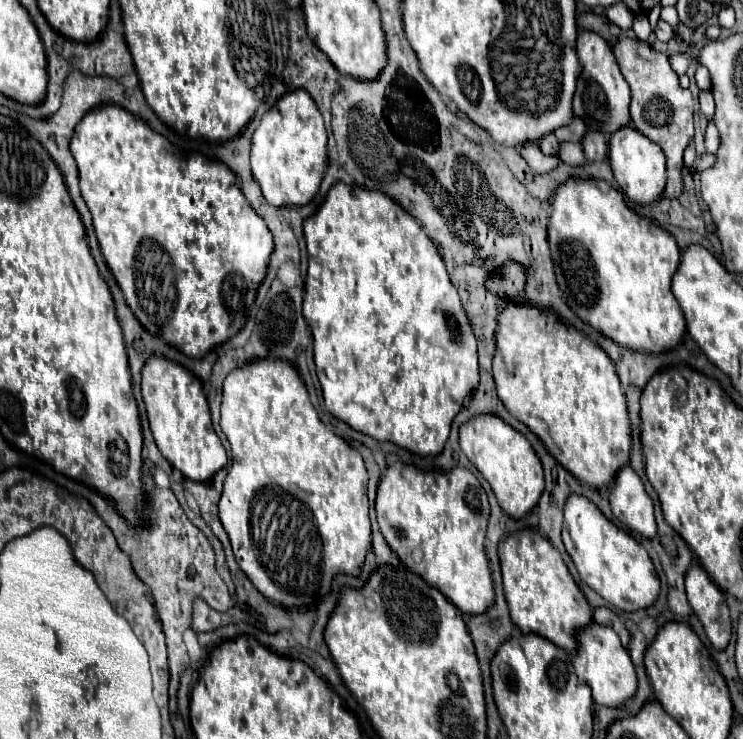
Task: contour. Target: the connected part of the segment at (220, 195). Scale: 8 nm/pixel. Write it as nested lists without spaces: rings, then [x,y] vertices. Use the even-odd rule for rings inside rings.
[[[114,104],[96,106],[94,110],[90,110],[90,114],[86,114],[86,118],[82,118],[82,122],[74,130],[70,150],[72,150],[72,156],[74,156],[78,170],[80,170],[80,192],[82,192],[82,198],[92,214],[92,222],[94,222],[94,230],[98,236],[100,250],[102,250],[104,260],[106,260],[110,272],[114,274],[114,278],[126,298],[126,304],[130,306],[130,310],[134,312],[138,322],[142,322],[142,326],[150,334],[166,340],[168,344],[176,346],[178,350],[182,350],[190,358],[202,358],[214,346],[224,344],[228,338],[236,336],[246,324],[250,306],[254,304],[254,298],[258,292],[258,286],[266,278],[270,250],[274,250],[272,234],[270,234],[266,222],[262,222],[262,218],[258,218],[258,214],[254,214],[252,206],[246,202],[246,196],[242,194],[242,188],[238,186],[236,174],[228,166],[224,166],[222,162],[210,160],[202,154],[196,154],[194,157],[182,156],[166,138],[162,138],[160,134],[150,130],[150,126],[146,122],[142,122],[140,118],[132,116],[130,112],[126,112]]]

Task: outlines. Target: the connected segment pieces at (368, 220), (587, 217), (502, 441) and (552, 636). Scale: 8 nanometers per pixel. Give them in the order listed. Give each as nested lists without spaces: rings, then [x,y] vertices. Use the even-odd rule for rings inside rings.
[[[338,182],[338,184],[334,184],[334,186],[330,188],[330,192],[328,192],[328,196],[326,196],[326,202],[320,206],[320,210],[304,222],[304,239],[308,254],[308,269],[306,282],[304,282],[304,318],[306,318],[306,322],[308,322],[310,330],[312,330],[312,336],[314,336],[314,364],[316,364],[316,374],[318,374],[318,380],[320,380],[320,386],[322,386],[322,396],[326,396],[324,404],[326,404],[328,412],[330,412],[334,418],[346,422],[350,428],[354,428],[354,430],[366,434],[366,436],[370,436],[370,438],[374,438],[374,440],[378,440],[378,442],[392,442],[392,444],[396,444],[396,446],[400,446],[400,448],[406,448],[408,452],[418,454],[418,456],[438,456],[438,454],[442,452],[446,440],[448,440],[450,424],[452,424],[454,416],[462,410],[464,400],[466,400],[466,398],[472,394],[472,390],[476,390],[476,386],[478,386],[478,346],[476,346],[474,334],[462,326],[462,314],[464,314],[464,310],[462,310],[462,304],[460,304],[460,296],[458,296],[456,288],[452,286],[452,282],[450,282],[450,278],[448,278],[448,272],[446,272],[446,266],[444,266],[444,262],[442,262],[438,250],[434,248],[432,240],[424,234],[422,226],[420,226],[400,204],[396,204],[390,196],[386,196],[386,194],[382,194],[382,192],[376,192],[376,190],[364,190],[364,188],[358,188],[358,186],[346,186],[346,184],[342,184],[342,182]],[[448,314],[452,316],[452,320],[454,320],[456,324],[462,326],[458,336],[456,336],[454,330],[448,326]]]
[[[570,178],[566,184],[562,184],[552,198],[548,236],[558,286],[564,292],[568,306],[580,320],[620,346],[648,354],[672,350],[682,340],[686,320],[670,288],[672,276],[680,266],[680,250],[676,240],[650,218],[642,218],[630,210],[622,194],[608,182]]]
[[[494,414],[472,418],[460,428],[460,448],[466,458],[478,468],[478,472],[488,480],[500,508],[508,516],[518,520],[538,504],[538,498],[544,490],[542,464],[524,434],[518,434],[518,430],[506,426],[502,418]]]
[[[526,528],[506,536],[498,546],[498,556],[512,622],[522,634],[538,634],[556,646],[574,652],[574,636],[592,624],[592,608],[558,550],[554,550],[538,530]]]

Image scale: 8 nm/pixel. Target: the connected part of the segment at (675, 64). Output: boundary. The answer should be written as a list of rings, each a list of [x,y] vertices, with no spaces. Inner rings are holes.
[[[678,52],[678,54],[670,56],[670,62],[672,62],[672,70],[674,70],[676,74],[686,74],[686,68],[688,68],[688,64],[692,62],[692,58]]]

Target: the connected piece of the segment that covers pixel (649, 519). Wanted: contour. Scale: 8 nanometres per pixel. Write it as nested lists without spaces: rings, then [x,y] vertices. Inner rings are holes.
[[[622,468],[610,492],[610,508],[614,516],[628,526],[628,530],[640,534],[642,538],[654,538],[656,520],[654,520],[654,504],[640,480],[640,476],[630,468]]]

